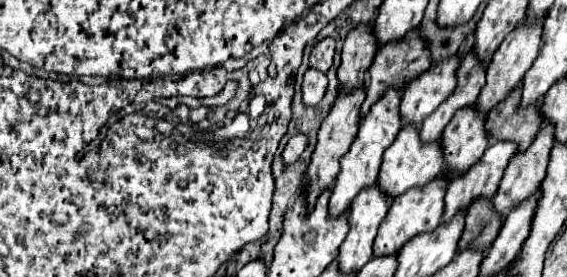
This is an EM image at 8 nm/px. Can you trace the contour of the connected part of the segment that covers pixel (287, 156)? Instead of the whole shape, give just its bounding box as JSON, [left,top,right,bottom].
[283,135,307,165]

